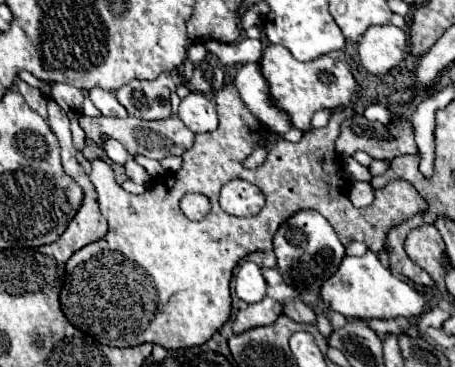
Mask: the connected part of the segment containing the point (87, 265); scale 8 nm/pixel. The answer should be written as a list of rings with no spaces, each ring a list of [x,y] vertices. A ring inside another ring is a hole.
[[[227,84],[223,90],[217,92],[217,114],[219,114],[219,128],[209,134],[195,134],[195,144],[183,154],[183,166],[173,176],[165,176],[159,182],[155,182],[155,186],[141,196],[125,192],[117,184],[115,174],[105,160],[91,162],[89,178],[95,186],[99,208],[109,222],[109,234],[105,234],[97,242],[83,246],[79,252],[75,252],[67,260],[67,274],[65,274],[65,284],[61,288],[59,300],[61,300],[61,310],[65,318],[77,330],[97,336],[99,340],[107,340],[107,346],[119,346],[119,348],[139,346],[143,342],[159,344],[167,350],[179,350],[179,348],[205,344],[231,316],[229,282],[231,282],[233,268],[239,264],[241,258],[245,258],[247,254],[255,250],[269,252],[273,244],[273,236],[277,228],[281,226],[281,222],[285,222],[299,210],[321,212],[329,220],[329,224],[335,228],[343,246],[349,246],[351,242],[359,240],[359,242],[365,242],[373,252],[379,252],[385,248],[385,234],[389,228],[405,222],[413,214],[419,214],[427,208],[427,202],[423,200],[423,196],[407,180],[393,180],[381,190],[375,190],[375,202],[367,208],[355,208],[349,202],[347,198],[349,182],[339,180],[337,176],[337,170],[341,168],[341,164],[339,164],[339,158],[335,156],[333,142],[335,142],[335,136],[339,136],[339,124],[347,116],[353,116],[353,110],[333,112],[325,128],[315,128],[315,130],[305,132],[303,140],[299,142],[289,142],[289,140],[271,142],[271,136],[276,133],[261,126],[259,120],[255,120],[255,116],[247,112],[247,106],[239,100],[239,92],[233,84]],[[257,142],[268,142],[269,156],[261,168],[245,168],[243,160],[251,154]],[[231,178],[245,178],[263,190],[265,200],[267,200],[267,204],[263,206],[263,212],[251,218],[237,218],[221,210],[217,202],[219,190]],[[189,192],[203,194],[211,202],[211,212],[199,222],[189,220],[179,208],[179,200]],[[153,288],[157,290],[157,298],[155,298],[157,306],[155,310],[147,312],[143,306],[143,300]]]

